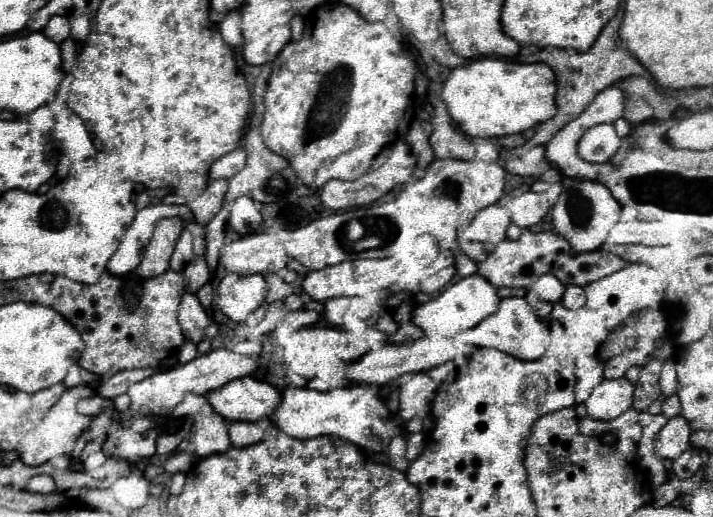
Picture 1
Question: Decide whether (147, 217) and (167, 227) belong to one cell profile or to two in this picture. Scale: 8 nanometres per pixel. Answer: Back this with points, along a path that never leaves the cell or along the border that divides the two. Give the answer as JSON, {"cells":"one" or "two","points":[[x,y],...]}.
{"cells":"two","points":[[134,272],[142,261],[145,247],[152,239],[157,223],[162,218],[182,217],[186,222]]}

